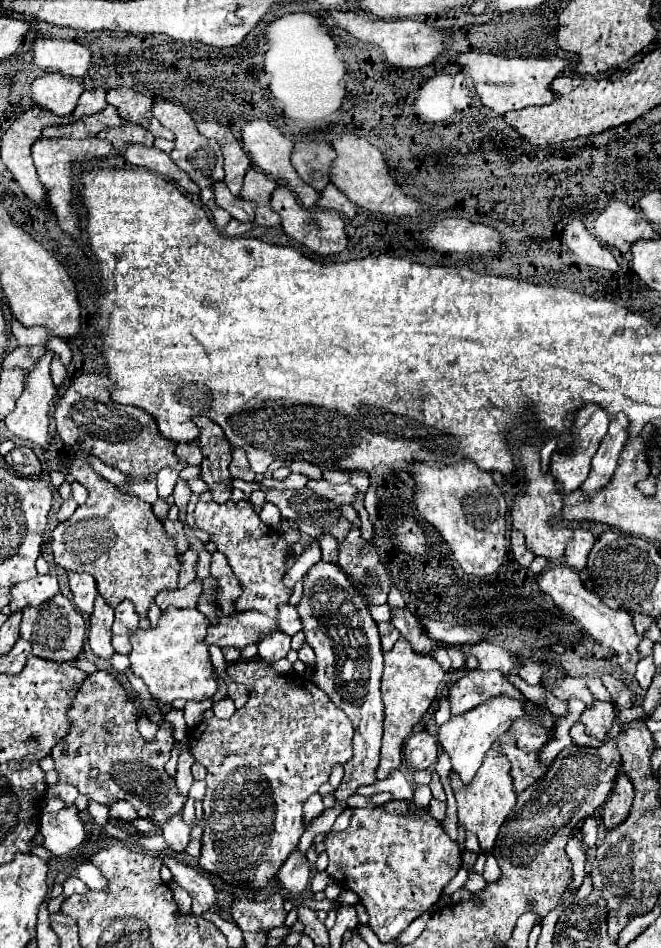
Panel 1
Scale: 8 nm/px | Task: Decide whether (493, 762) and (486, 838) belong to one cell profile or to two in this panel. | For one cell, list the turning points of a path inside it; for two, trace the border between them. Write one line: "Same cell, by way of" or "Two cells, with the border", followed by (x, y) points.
Same cell, by way of (488, 829)

